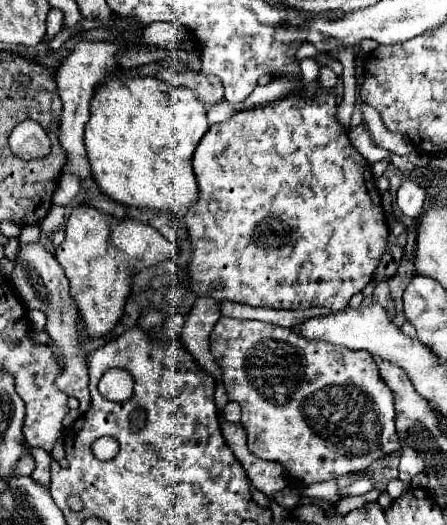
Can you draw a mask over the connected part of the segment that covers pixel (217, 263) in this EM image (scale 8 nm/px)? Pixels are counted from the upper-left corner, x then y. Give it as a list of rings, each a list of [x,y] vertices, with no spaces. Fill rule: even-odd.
[[[319,91],[313,97],[301,97],[301,95],[289,95],[279,101],[273,101],[271,105],[261,105],[255,109],[245,111],[245,125],[235,121],[225,121],[211,125],[205,137],[201,139],[195,155],[193,155],[193,169],[199,183],[199,201],[189,207],[189,213],[185,215],[185,225],[189,231],[189,241],[193,245],[193,257],[189,265],[189,275],[193,283],[195,295],[207,295],[215,297],[219,301],[237,301],[247,305],[261,305],[261,307],[273,307],[273,309],[309,309],[309,307],[327,307],[327,309],[345,309],[349,299],[359,293],[369,281],[373,281],[373,271],[381,261],[381,255],[387,247],[387,219],[381,205],[381,193],[377,191],[373,183],[373,169],[363,159],[357,149],[351,145],[347,131],[337,121],[337,101],[333,93]],[[203,257],[209,257],[207,265],[203,263]]]

